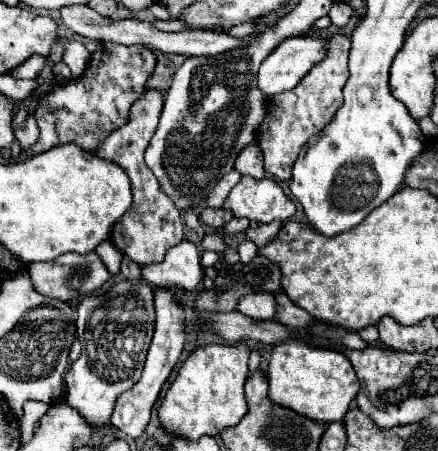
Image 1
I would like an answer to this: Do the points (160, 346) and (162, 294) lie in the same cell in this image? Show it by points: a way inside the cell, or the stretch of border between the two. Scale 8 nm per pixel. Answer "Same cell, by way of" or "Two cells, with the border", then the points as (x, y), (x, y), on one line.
Same cell, by way of (166, 320)

